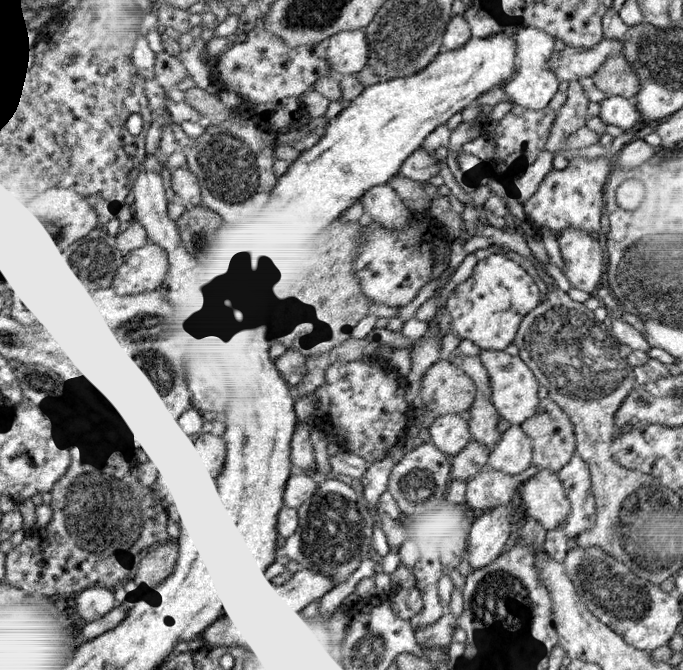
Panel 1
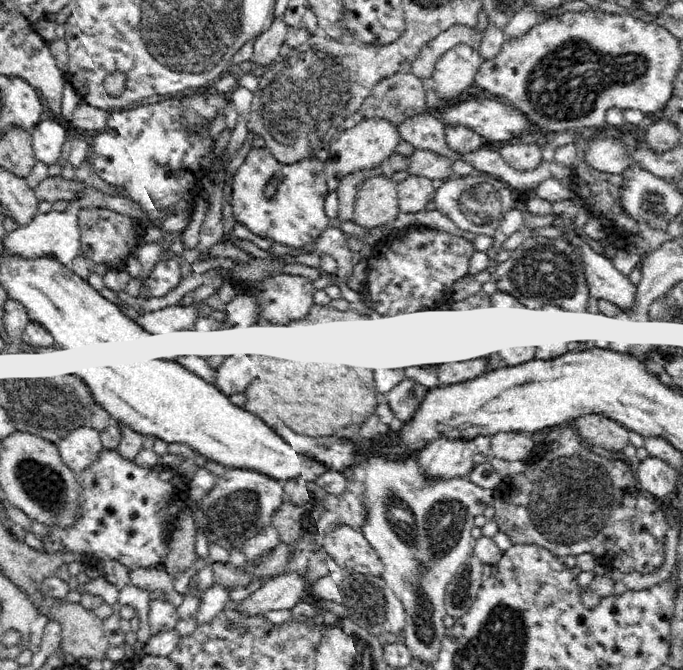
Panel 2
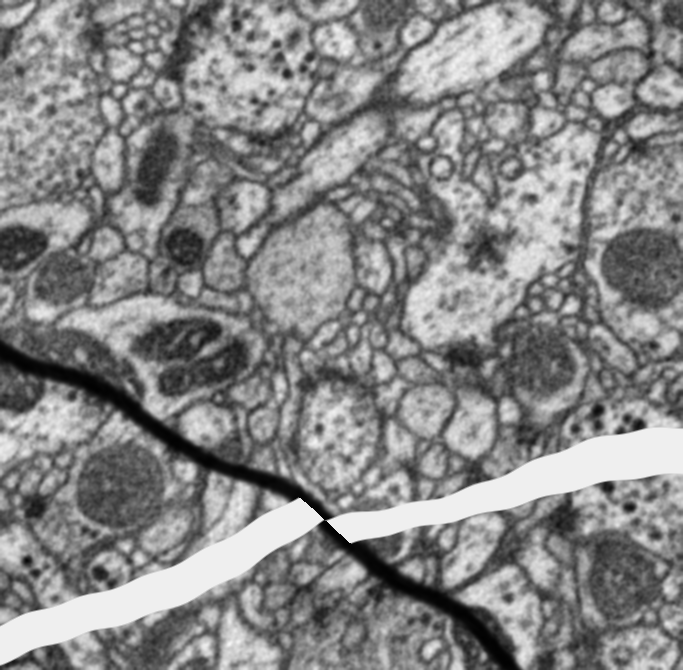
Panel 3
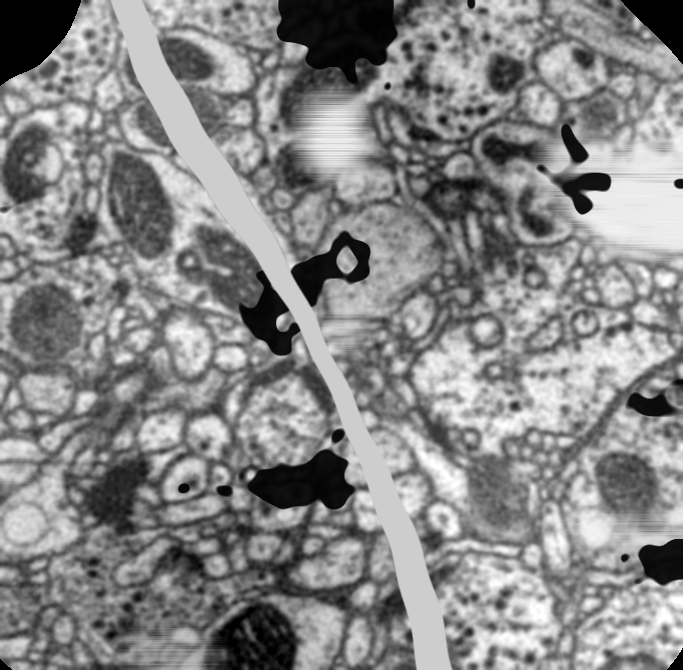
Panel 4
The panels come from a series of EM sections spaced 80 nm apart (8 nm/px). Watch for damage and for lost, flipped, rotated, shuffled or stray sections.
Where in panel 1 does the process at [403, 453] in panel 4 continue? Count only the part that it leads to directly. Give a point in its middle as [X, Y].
[447, 389]

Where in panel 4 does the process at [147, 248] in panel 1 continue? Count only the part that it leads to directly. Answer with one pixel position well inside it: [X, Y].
[243, 150]

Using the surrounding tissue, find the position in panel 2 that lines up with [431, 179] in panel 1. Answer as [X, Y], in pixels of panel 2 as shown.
[190, 316]

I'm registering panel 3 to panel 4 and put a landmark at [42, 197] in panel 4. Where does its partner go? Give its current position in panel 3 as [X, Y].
[41, 389]

